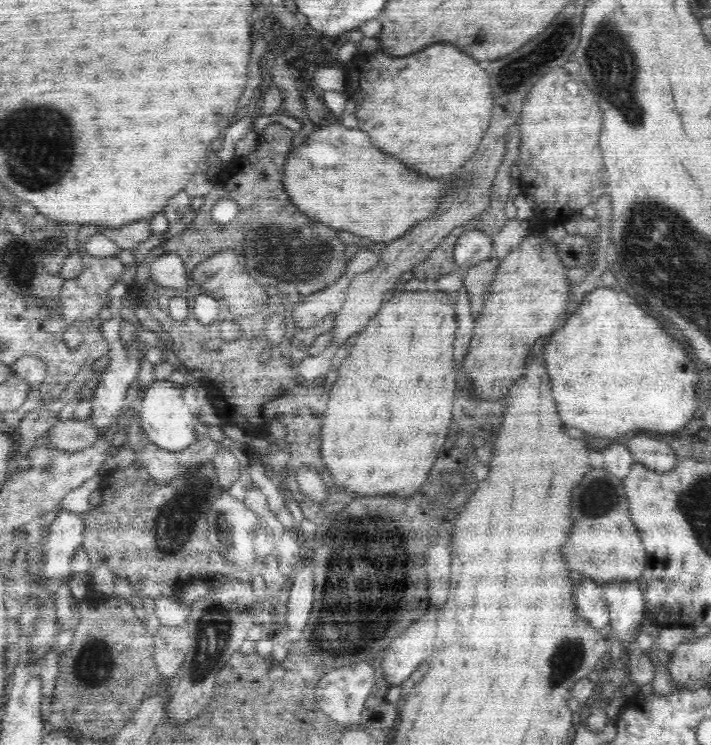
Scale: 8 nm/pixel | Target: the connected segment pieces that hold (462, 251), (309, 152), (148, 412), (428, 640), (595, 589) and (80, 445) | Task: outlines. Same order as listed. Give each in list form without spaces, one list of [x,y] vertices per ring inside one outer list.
[[[481,229],[469,230],[456,238],[454,246],[454,266],[469,269],[480,261],[496,255],[493,248],[494,237]]]
[[[342,123],[322,125],[315,128],[304,142],[288,153],[285,158],[284,192],[293,206],[303,212],[311,220],[324,222],[338,230],[348,230],[356,236],[370,238],[379,247],[402,236],[410,230],[418,220],[428,218],[437,209],[438,200],[444,196],[448,184],[442,180],[428,180],[416,176],[414,172],[406,172],[406,168],[392,156],[380,152],[370,144],[370,138],[362,130],[352,130]]]
[[[155,379],[149,384],[137,404],[141,424],[148,440],[164,450],[170,450],[170,452],[183,451],[184,448],[197,441],[194,434],[196,412],[186,405],[182,397],[182,389],[182,386],[177,387],[168,379]]]
[[[430,606],[426,614],[401,632],[390,644],[382,670],[388,688],[400,686],[418,669],[418,666],[432,656],[436,638],[436,608]]]
[[[588,578],[575,588],[573,593],[576,613],[584,617],[596,631],[609,626],[609,608],[605,599],[605,584],[596,583]]]
[[[91,417],[86,420],[74,418],[59,420],[47,432],[50,446],[68,452],[88,448],[98,437],[100,431],[94,426]]]

